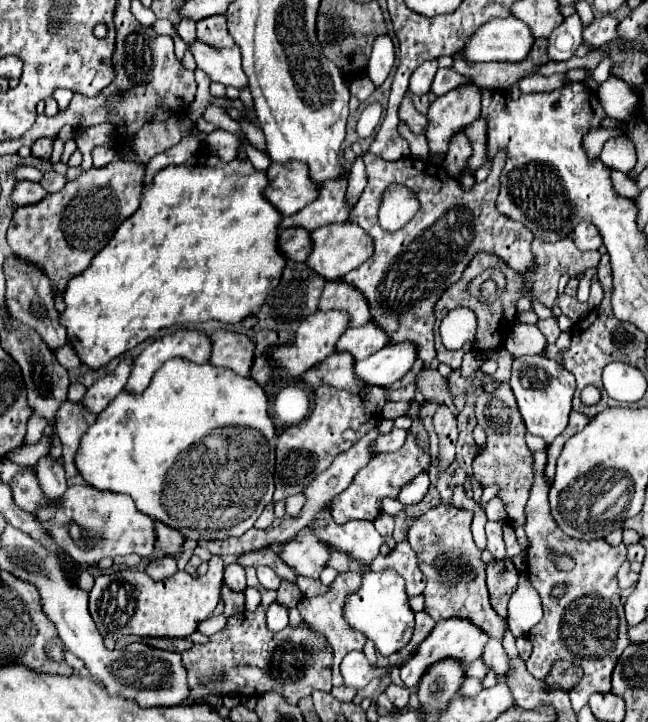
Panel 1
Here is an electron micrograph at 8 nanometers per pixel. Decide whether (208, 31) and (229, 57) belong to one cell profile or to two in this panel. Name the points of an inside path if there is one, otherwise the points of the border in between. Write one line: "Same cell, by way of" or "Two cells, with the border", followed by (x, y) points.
Two cells, with the border (196, 40), (202, 42), (202, 44), (207, 44), (208, 46), (213, 46), (217, 49), (231, 48), (233, 47), (233, 45), (235, 45)

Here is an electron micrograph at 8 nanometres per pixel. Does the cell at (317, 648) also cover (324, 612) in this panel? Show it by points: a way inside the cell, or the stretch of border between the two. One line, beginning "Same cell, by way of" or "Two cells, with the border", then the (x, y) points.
Two cells, with the border (304, 621), (308, 622), (309, 627), (312, 627), (317, 635), (322, 635), (327, 640), (329, 647), (333, 648), (333, 664), (331, 669), (333, 687)

